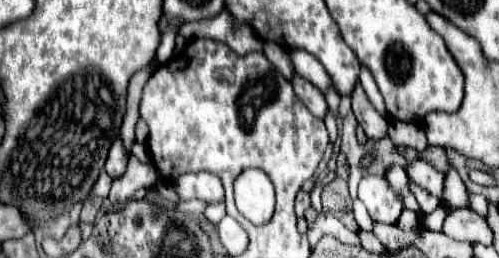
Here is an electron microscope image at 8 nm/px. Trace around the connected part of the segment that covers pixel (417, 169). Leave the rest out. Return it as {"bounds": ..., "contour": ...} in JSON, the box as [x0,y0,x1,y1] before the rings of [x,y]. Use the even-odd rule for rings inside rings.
{"bounds":[407,160,445,198],"contour":[[[413,160],[413,162],[409,162],[407,176],[419,188],[423,188],[429,194],[435,194],[437,198],[441,198],[445,174],[439,172],[439,170],[435,170],[435,168],[431,168],[431,164],[427,164],[425,160]]]}

